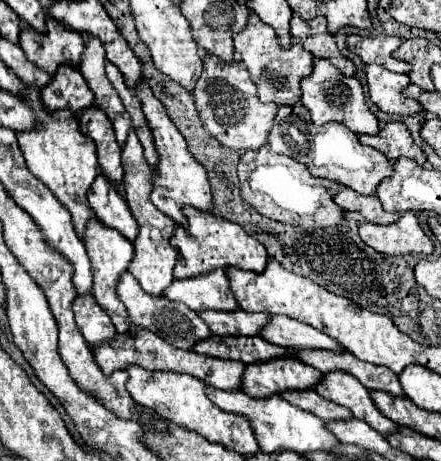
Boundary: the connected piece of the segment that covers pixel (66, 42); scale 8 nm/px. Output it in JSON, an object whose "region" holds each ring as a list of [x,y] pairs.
{"region":[[[52,18],[46,26],[46,34],[38,34],[30,26],[22,28],[20,46],[28,60],[44,72],[48,72],[50,76],[56,76],[56,70],[62,64],[78,68],[82,52],[86,48],[84,38],[76,32],[70,32],[68,28],[62,28],[62,24],[58,24]]]}

